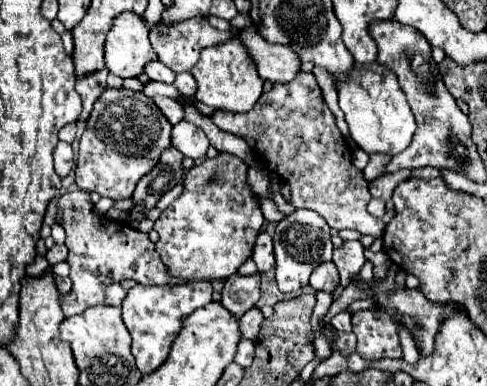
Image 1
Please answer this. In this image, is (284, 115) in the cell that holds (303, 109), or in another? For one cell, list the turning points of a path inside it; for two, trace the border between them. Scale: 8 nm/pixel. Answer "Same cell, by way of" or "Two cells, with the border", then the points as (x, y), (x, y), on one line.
Same cell, by way of (287, 108)

